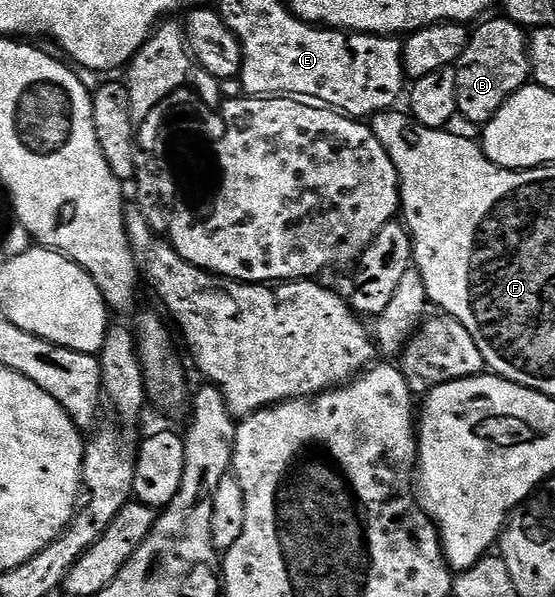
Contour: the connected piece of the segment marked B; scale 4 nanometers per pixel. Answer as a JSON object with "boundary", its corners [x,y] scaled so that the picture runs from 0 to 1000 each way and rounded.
{"boundary":[[[876,28],[861,50],[845,60],[841,87],[822,107],[823,189],[845,204],[883,204],[895,183],[932,151],[941,151],[957,131],[953,109],[953,64],[948,52],[919,30]]]}

